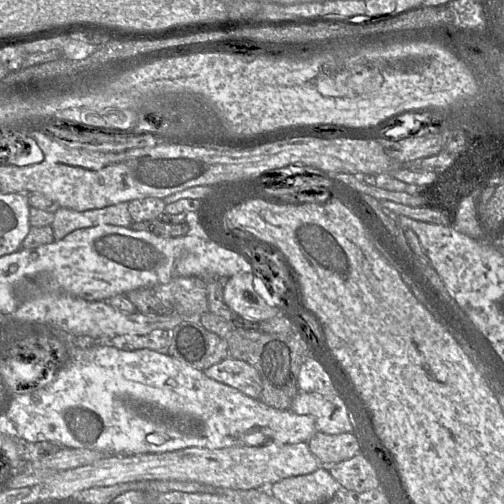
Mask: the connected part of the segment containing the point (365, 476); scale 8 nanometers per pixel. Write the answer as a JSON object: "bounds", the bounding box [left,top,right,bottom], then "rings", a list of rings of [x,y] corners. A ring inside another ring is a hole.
{"bounds":[329,453,380,492],"rings":[[[361,453],[334,464],[329,468],[329,473],[342,487],[350,491],[364,492],[380,487],[375,469]]]}

